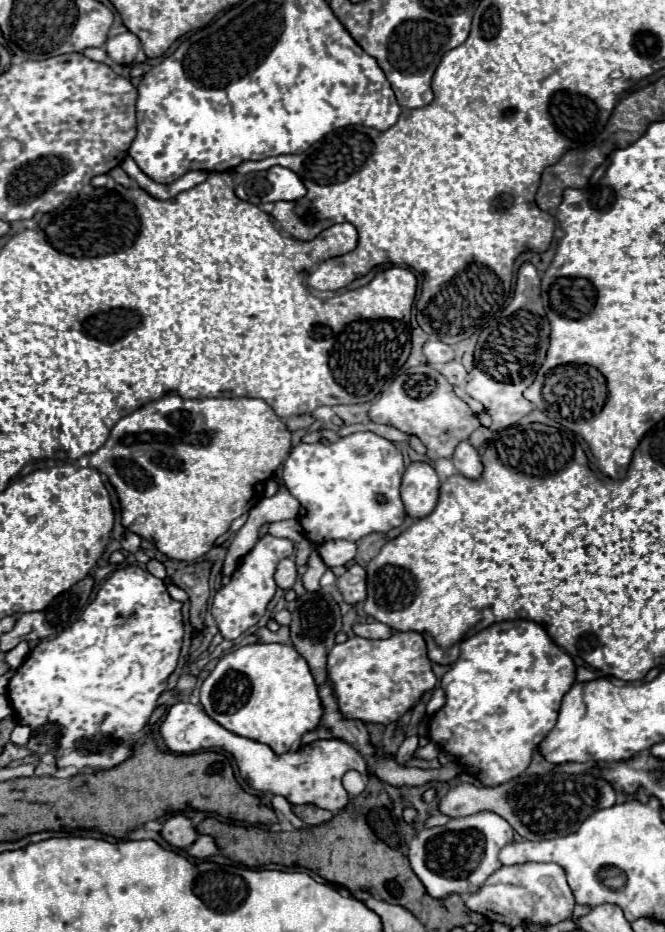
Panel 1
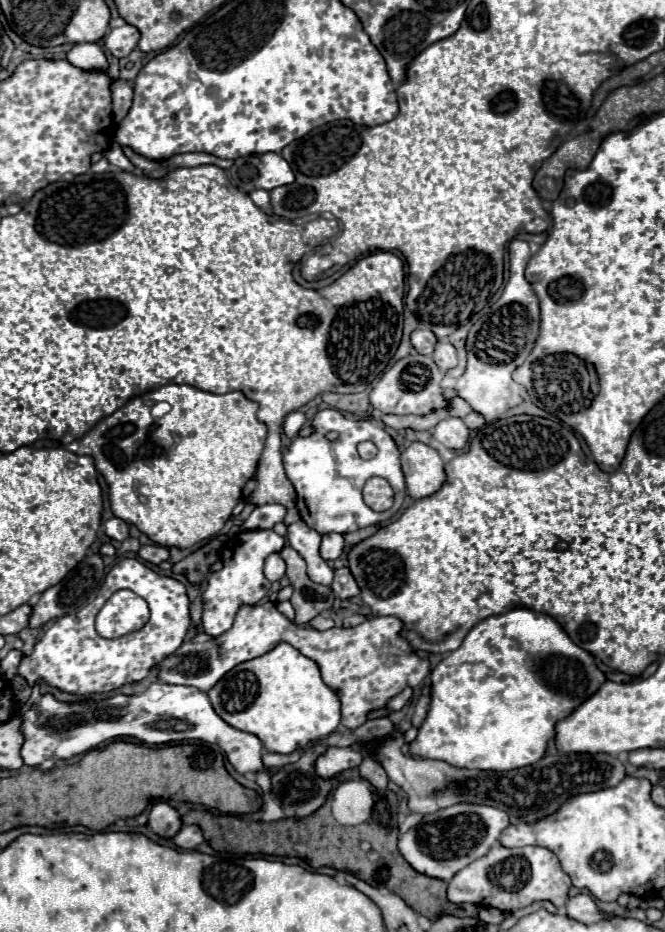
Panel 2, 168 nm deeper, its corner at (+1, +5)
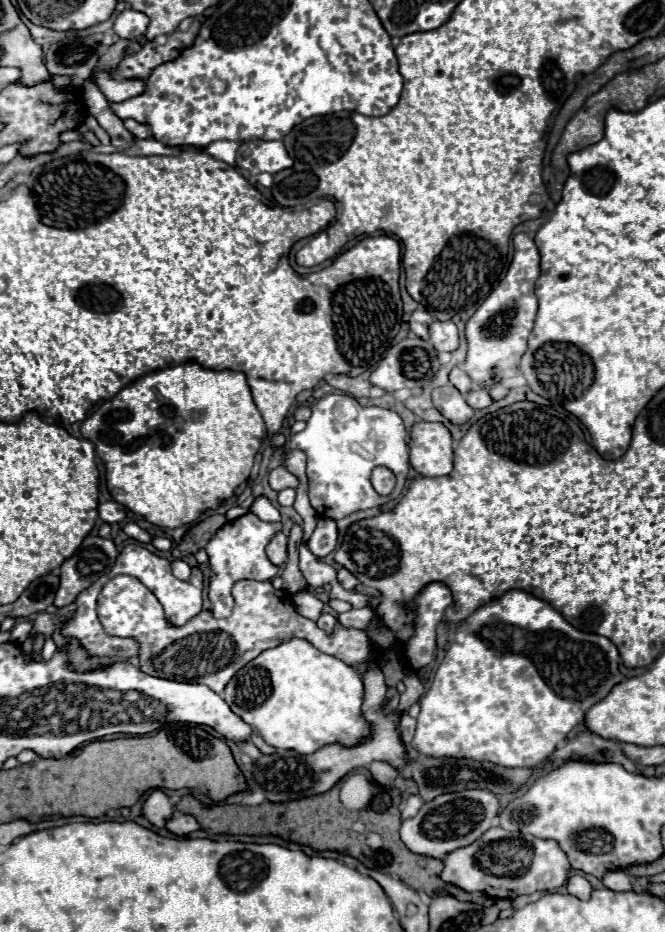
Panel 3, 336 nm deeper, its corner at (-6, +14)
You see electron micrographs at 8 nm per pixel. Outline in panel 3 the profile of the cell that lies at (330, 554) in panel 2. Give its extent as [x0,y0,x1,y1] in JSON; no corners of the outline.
[308,518,338,558]

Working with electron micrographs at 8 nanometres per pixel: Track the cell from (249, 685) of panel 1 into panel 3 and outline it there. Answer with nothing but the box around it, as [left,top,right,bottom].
[222,638,368,754]

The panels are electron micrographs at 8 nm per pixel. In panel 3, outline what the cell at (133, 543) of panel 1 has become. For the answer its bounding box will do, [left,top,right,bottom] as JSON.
[98,502,126,524]

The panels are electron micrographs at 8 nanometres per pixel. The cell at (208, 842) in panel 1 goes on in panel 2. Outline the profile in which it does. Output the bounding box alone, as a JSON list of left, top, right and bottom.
[173,825,205,849]

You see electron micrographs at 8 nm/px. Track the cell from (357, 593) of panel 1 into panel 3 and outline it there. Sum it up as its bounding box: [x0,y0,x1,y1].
[338,566,358,590]

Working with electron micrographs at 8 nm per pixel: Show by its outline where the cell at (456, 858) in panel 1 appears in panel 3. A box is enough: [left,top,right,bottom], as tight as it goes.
[400,790,500,858]

